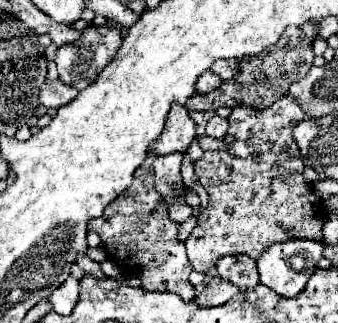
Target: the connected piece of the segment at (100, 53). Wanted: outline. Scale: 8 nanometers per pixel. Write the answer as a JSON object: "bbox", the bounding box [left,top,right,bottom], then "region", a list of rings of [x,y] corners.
{"bbox":[55,24,123,90],"region":[[[91,24],[91,26],[87,26],[81,32],[81,40],[77,40],[77,44],[67,44],[67,46],[61,46],[57,50],[55,64],[57,64],[59,80],[63,80],[65,84],[69,84],[69,86],[73,86],[77,90],[87,88],[91,82],[95,82],[99,72],[113,60],[113,56],[119,50],[121,42],[123,42],[121,30],[111,26],[111,24],[105,24],[105,26]]]}

